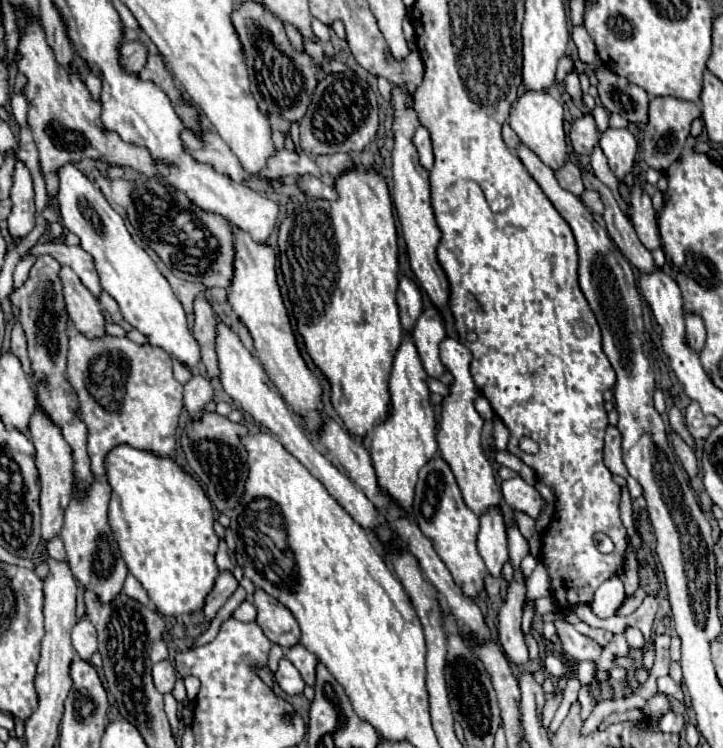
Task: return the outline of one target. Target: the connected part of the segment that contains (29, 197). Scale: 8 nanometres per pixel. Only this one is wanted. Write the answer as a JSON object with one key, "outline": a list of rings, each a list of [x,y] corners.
{"outline":[[[22,159],[14,165],[14,185],[10,191],[12,213],[8,215],[8,231],[12,239],[26,237],[34,227],[34,187],[32,175]]]}

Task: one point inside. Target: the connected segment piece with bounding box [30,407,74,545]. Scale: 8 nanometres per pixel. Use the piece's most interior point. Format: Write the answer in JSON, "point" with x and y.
{"point":[53,459]}

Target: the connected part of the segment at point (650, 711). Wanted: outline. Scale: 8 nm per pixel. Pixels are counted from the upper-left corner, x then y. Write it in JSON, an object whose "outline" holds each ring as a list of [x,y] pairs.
{"outline":[[[656,694],[653,696],[643,708],[646,717],[650,720],[659,718],[671,710],[671,704],[668,697],[664,694]]]}

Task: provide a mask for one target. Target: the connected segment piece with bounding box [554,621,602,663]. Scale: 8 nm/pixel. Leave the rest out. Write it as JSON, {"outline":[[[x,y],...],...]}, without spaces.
{"outline":[[[554,621],[554,625],[556,625],[556,633],[562,641],[562,651],[566,657],[570,657],[570,661],[574,661],[574,663],[596,661],[600,657],[602,647],[598,643],[580,635],[572,625],[568,625],[564,621]]]}

